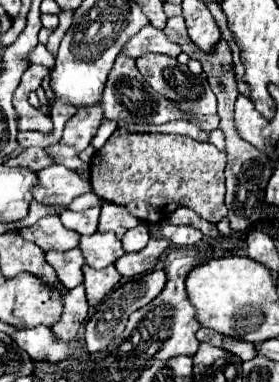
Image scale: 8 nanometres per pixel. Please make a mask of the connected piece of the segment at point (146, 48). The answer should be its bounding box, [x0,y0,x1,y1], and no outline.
[123,25,181,59]

